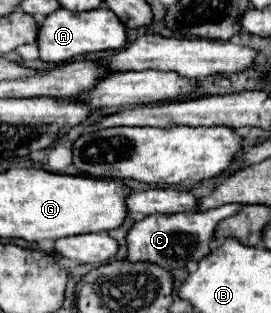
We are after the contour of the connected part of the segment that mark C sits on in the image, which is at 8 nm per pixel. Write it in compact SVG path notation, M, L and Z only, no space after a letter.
M224 204L220 208L212 208L206 212L186 212L172 216L146 216L132 224L126 234L128 260L130 262L152 262L166 270L186 268L192 260L202 260L210 248L208 244L214 240L216 224L240 210L240 204Z

